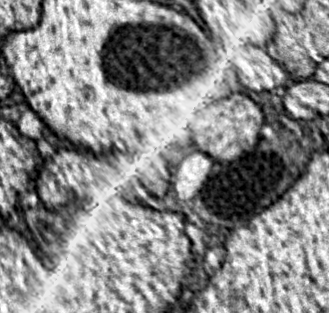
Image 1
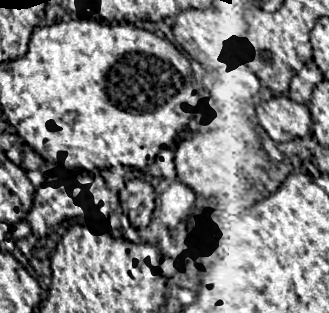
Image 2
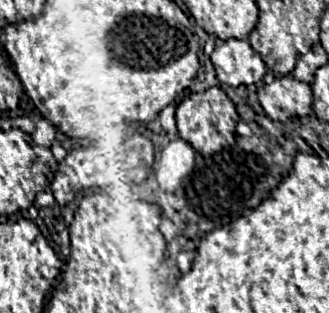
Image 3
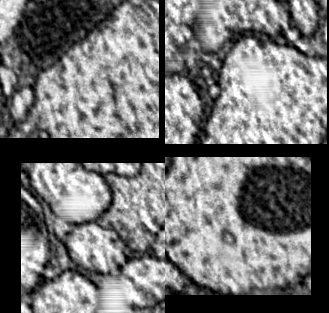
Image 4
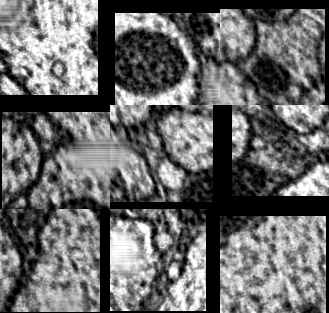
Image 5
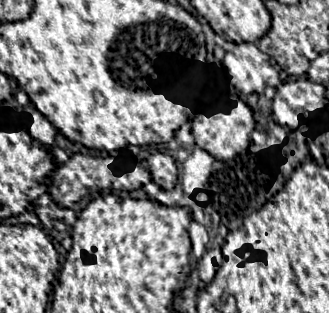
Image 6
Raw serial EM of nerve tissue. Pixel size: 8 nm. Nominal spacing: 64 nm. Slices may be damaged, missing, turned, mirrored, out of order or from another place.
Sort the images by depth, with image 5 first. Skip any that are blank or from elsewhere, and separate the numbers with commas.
5, 2, 3, 1, 6, 4

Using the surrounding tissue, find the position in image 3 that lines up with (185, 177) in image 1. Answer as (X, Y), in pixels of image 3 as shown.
(168, 167)

